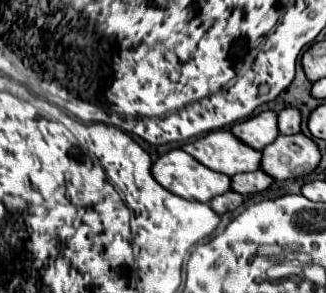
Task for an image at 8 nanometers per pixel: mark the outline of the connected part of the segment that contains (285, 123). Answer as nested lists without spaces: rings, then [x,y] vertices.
[[[286,107],[278,113],[278,129],[284,135],[292,135],[300,131],[300,123],[302,123],[302,115],[298,107]]]

